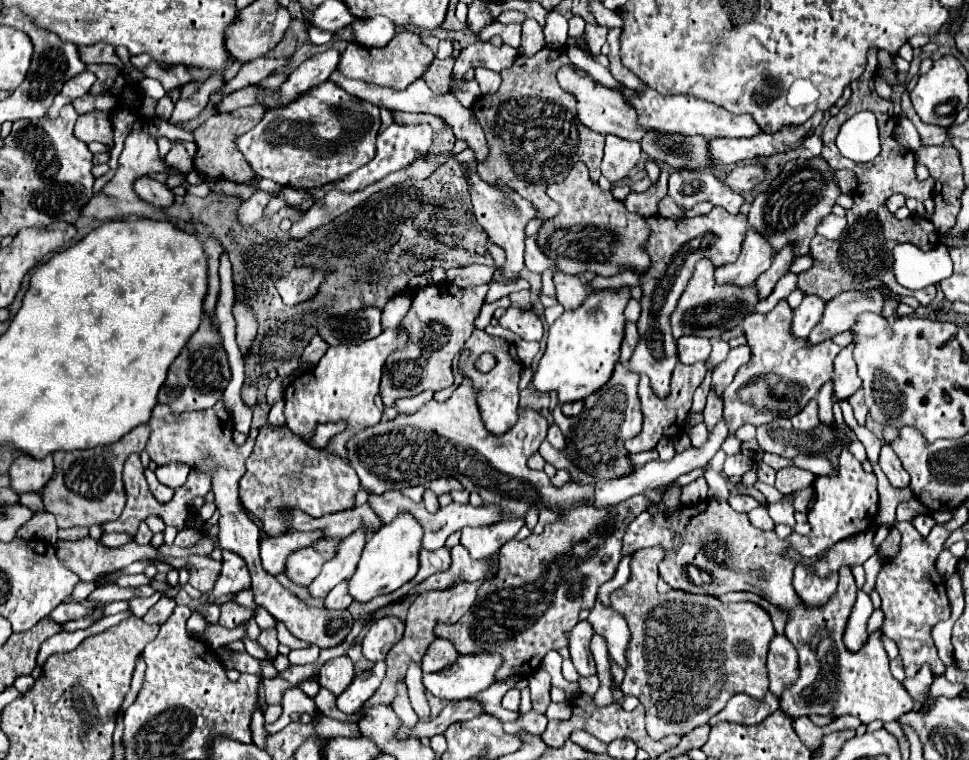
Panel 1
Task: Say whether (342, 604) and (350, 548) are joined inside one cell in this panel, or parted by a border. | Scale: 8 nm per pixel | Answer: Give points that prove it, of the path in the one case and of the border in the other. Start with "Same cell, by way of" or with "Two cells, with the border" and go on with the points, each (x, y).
Two cells, with the border (325, 599), (325, 597), (334, 589), (334, 586), (337, 586), (338, 584), (340, 584), (340, 582), (347, 581)

